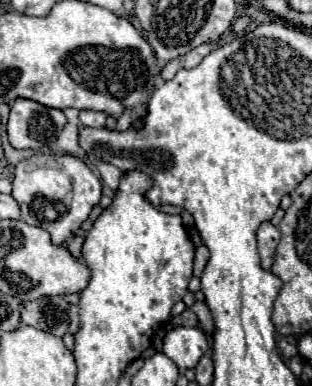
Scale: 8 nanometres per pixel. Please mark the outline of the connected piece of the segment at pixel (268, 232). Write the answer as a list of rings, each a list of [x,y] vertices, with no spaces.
[[[263,222],[259,226],[259,230],[257,230],[257,250],[259,250],[259,258],[261,258],[261,268],[263,270],[271,268],[279,238],[281,238],[281,234],[271,222]]]

